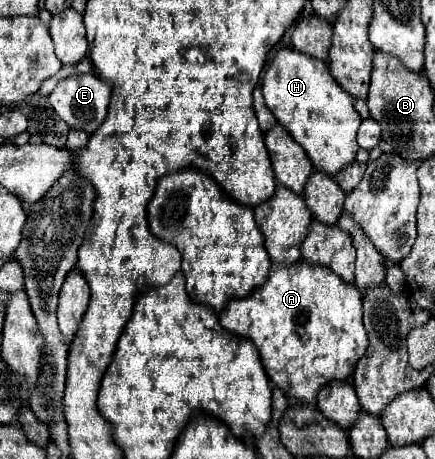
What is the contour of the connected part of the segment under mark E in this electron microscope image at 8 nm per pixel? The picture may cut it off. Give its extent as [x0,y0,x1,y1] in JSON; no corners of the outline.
[49,73,111,135]

